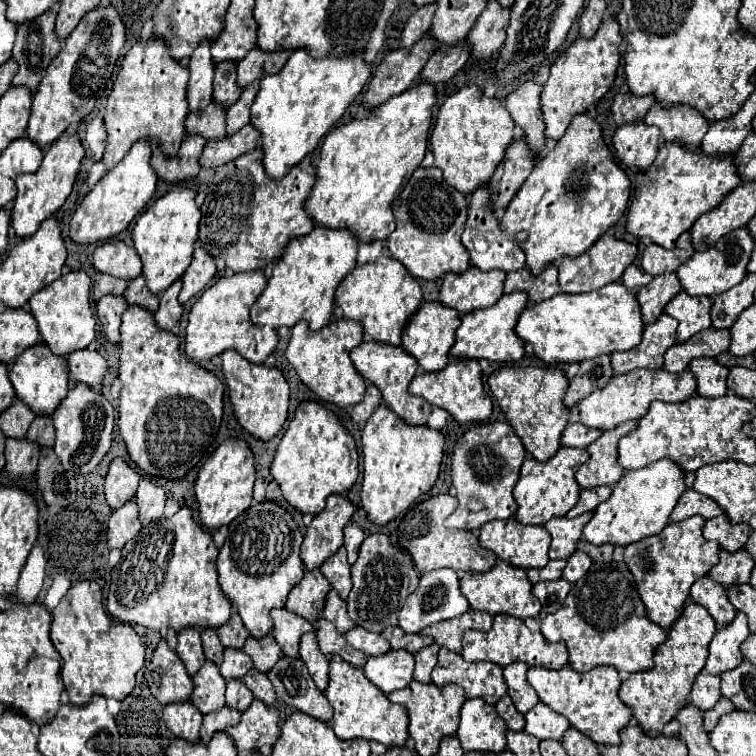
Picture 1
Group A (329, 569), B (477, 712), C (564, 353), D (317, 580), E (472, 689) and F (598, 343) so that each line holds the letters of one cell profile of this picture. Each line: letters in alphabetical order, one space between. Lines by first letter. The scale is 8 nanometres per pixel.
A
B
C F
D
E

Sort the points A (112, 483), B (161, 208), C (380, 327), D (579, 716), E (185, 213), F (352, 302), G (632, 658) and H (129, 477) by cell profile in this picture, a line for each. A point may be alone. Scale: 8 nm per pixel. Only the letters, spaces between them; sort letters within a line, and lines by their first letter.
A H
B E
C F
D
G

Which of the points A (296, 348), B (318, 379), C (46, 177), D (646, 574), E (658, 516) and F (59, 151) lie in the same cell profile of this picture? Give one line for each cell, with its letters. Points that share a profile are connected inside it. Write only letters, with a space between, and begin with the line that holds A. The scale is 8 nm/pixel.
A B
C F
D
E

